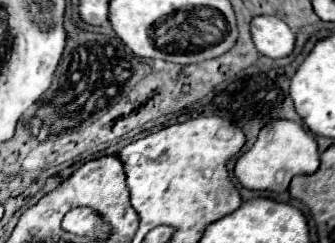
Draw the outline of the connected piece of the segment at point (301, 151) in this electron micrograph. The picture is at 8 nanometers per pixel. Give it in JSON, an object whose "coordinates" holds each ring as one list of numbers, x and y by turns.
{"coordinates":[[271,120,261,126,253,146,235,160,233,174,239,184,249,190,283,192,297,174,313,174,319,168,319,152,315,136,293,120]]}

